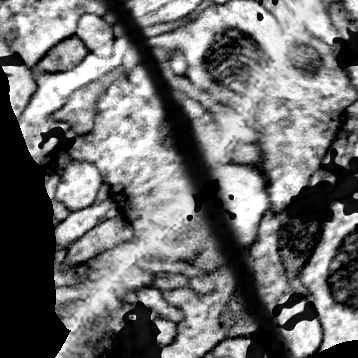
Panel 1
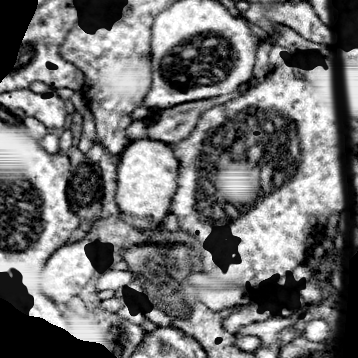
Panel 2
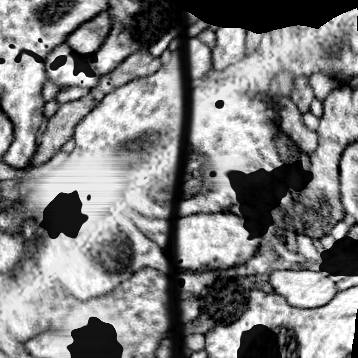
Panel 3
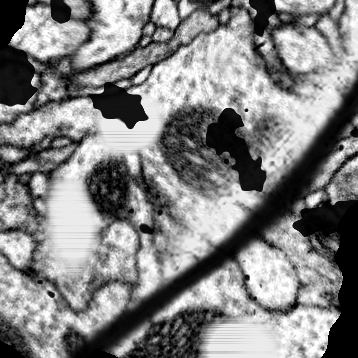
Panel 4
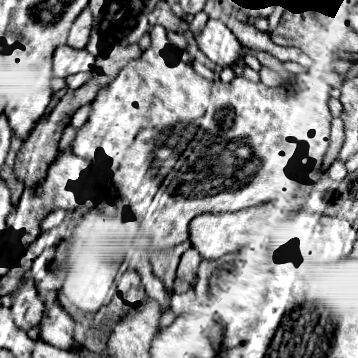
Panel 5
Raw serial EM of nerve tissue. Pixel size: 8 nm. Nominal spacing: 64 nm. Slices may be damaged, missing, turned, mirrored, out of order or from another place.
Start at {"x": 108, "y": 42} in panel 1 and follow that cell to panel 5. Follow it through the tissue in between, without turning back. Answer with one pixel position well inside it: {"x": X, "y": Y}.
{"x": 69, "y": 62}

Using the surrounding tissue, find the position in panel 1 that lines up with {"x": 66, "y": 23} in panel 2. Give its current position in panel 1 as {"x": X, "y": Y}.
{"x": 351, "y": 73}

